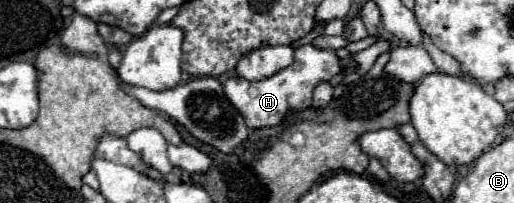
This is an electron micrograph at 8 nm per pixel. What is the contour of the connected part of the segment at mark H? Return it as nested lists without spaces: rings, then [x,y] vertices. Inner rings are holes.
[[[308,43],[296,49],[294,63],[276,75],[262,79],[262,81],[248,81],[242,77],[232,77],[224,83],[224,93],[244,113],[244,119],[248,121],[250,129],[264,129],[264,127],[276,127],[286,121],[288,113],[306,111],[312,105],[312,93],[314,89],[324,83],[332,81],[342,71],[342,63],[334,49],[318,49],[316,45]]]

